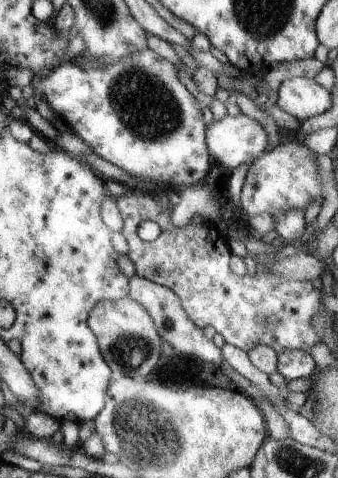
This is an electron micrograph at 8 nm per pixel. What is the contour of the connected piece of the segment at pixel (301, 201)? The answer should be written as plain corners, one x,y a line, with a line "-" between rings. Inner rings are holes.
299,139
280,142
274,149
264,152
248,167
240,195
240,208
250,216
269,213
275,217
292,208
301,209
305,213
306,206
314,199
322,203
322,187
313,155

